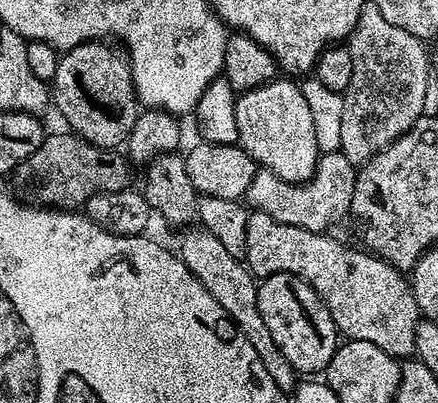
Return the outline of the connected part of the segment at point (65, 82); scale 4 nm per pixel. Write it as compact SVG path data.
M93 40L80 42L77 46L60 54L58 72L54 72L50 83L50 102L58 113L64 117L64 122L71 133L85 138L90 144L101 146L104 150L115 151L116 146L123 147L128 140L128 133L134 128L138 113L138 99L136 89L132 83L132 67L129 66L127 57L120 54L114 47L108 46L107 41Z

